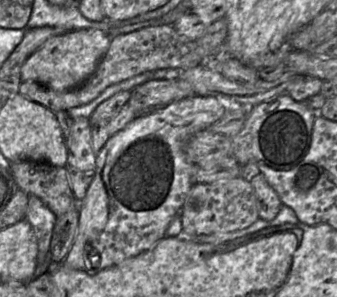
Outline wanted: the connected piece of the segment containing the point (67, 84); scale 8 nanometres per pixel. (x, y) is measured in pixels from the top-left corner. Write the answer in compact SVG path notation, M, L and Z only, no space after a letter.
M98 28L77 29L50 37L23 63L21 81L35 81L55 91L75 88L95 72L112 38Z

